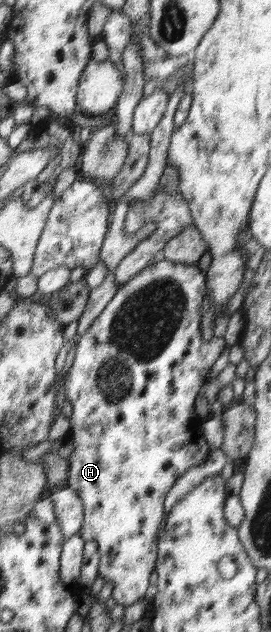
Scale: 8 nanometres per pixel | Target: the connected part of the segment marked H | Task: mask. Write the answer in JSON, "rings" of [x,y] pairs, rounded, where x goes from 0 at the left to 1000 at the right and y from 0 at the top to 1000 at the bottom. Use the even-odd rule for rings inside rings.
{"rings":[[[587,408],[579,418],[546,421],[502,438],[476,441],[476,446],[446,451],[432,464],[417,467],[417,473],[395,479],[395,486],[365,495],[365,502],[343,508],[314,528],[299,530],[269,576],[236,600],[244,633],[269,646],[269,657],[244,665],[255,671],[247,684],[255,693],[266,695],[266,704],[273,704],[266,707],[273,712],[251,723],[255,748],[244,769],[284,778],[306,794],[310,805],[310,820],[288,843],[314,858],[336,854],[358,858],[365,877],[373,877],[362,913],[380,913],[395,922],[413,922],[410,945],[424,948],[432,956],[461,960],[513,951],[550,929],[550,910],[572,900],[572,888],[583,883],[583,850],[572,850],[572,847],[587,840],[594,824],[616,820],[609,809],[601,809],[609,780],[694,742],[749,736],[771,726],[775,712],[753,703],[749,691],[727,688],[731,674],[716,672],[738,671],[727,657],[727,631],[742,631],[742,625],[756,625],[764,592],[838,546],[827,533],[790,533],[779,540],[749,536],[749,521],[738,517],[738,511],[742,503],[749,503],[753,473],[764,467],[756,448],[760,438],[734,422],[683,419],[683,416],[638,416],[605,408]]]}

